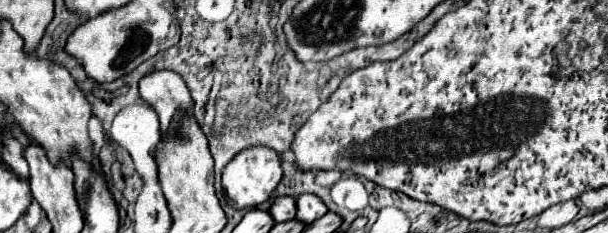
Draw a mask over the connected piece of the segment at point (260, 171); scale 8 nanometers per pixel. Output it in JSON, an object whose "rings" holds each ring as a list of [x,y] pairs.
{"rings":[[[255,146],[239,152],[223,170],[223,192],[227,196],[227,204],[237,210],[255,208],[257,204],[269,200],[271,192],[277,188],[281,180],[281,164],[275,150],[269,150],[265,146]]]}

